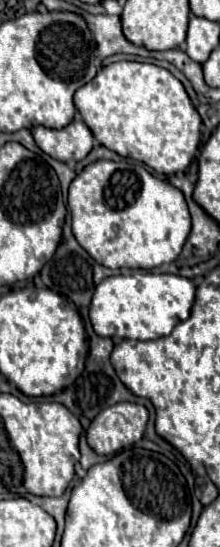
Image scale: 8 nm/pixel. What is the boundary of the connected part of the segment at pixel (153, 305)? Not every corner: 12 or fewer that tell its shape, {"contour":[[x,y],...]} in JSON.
{"contour":[[176,274],[104,278],[98,336],[154,340],[190,316],[196,286]]}

